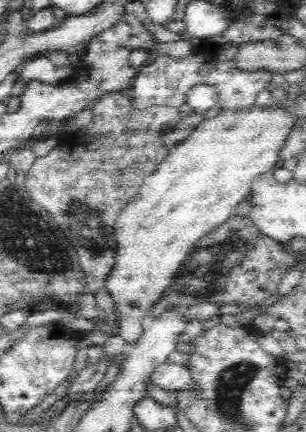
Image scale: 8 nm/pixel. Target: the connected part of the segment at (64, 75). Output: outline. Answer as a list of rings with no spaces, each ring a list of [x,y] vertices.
[[[42,54],[25,63],[20,68],[19,74],[25,80],[25,83],[37,79],[46,84],[59,86],[63,85],[63,81],[73,75],[74,70],[70,64],[63,67],[56,66],[48,59],[47,55]]]

